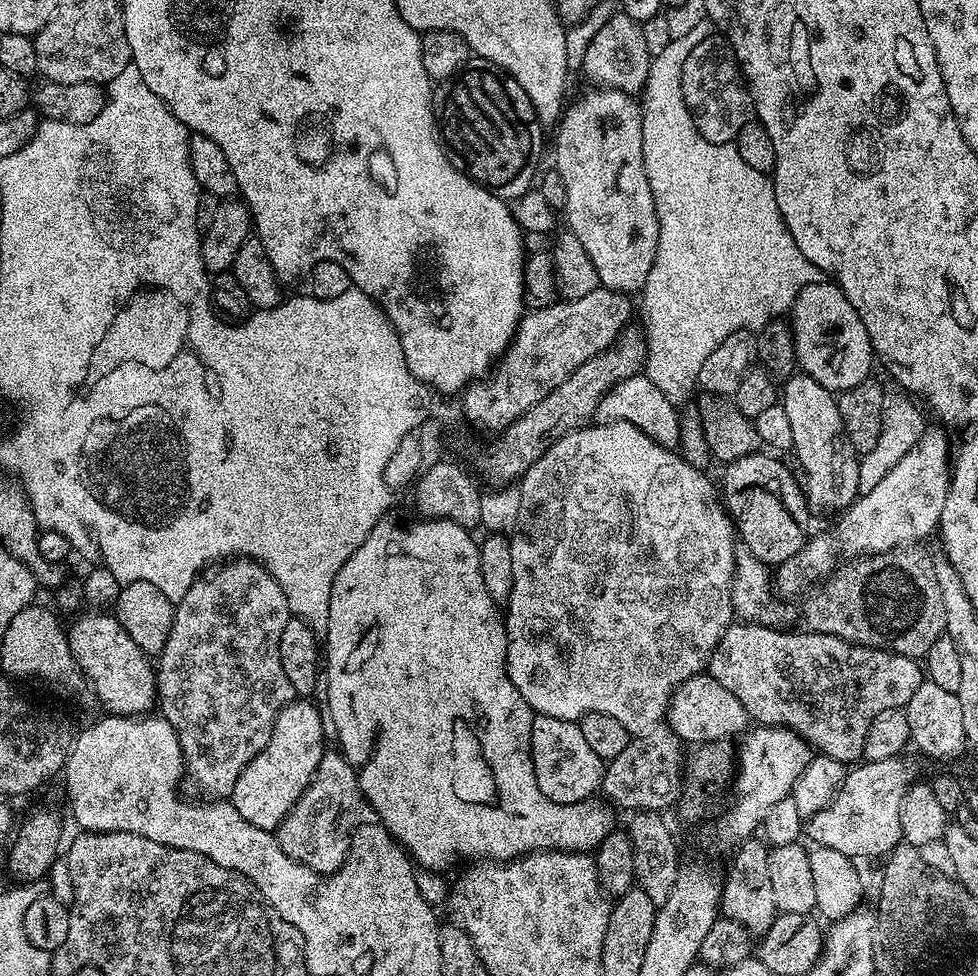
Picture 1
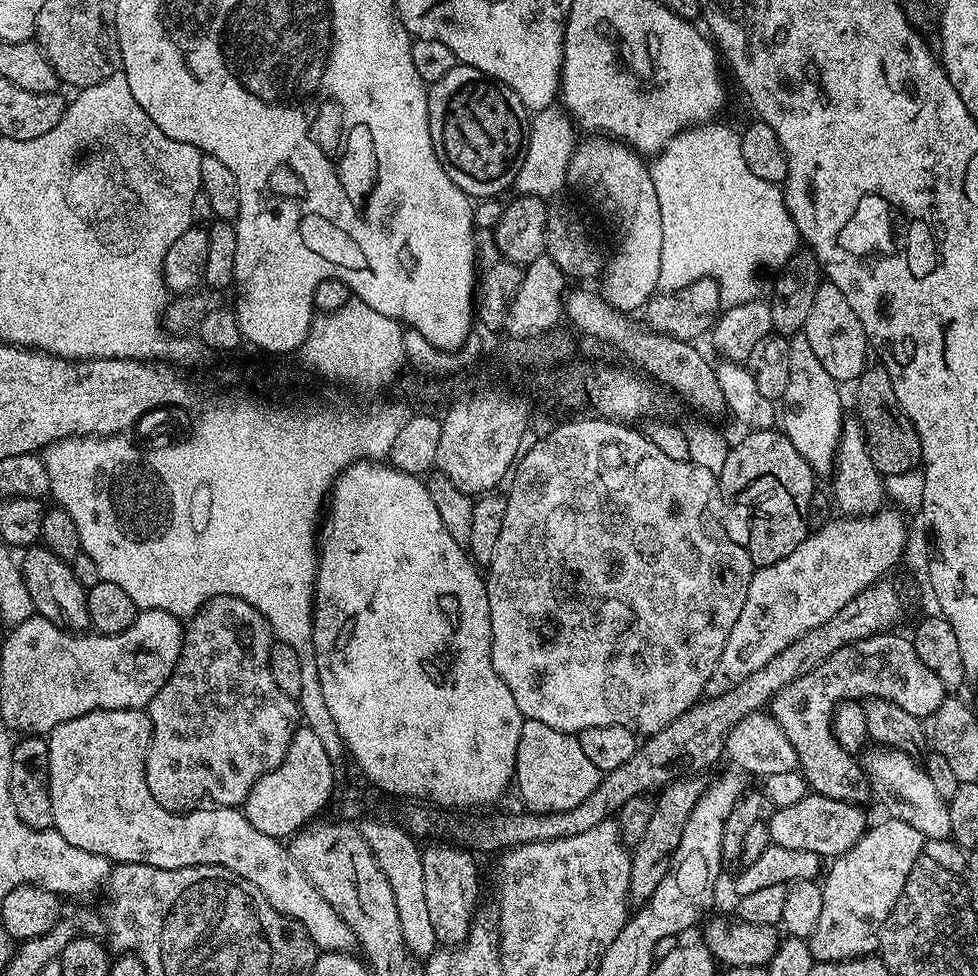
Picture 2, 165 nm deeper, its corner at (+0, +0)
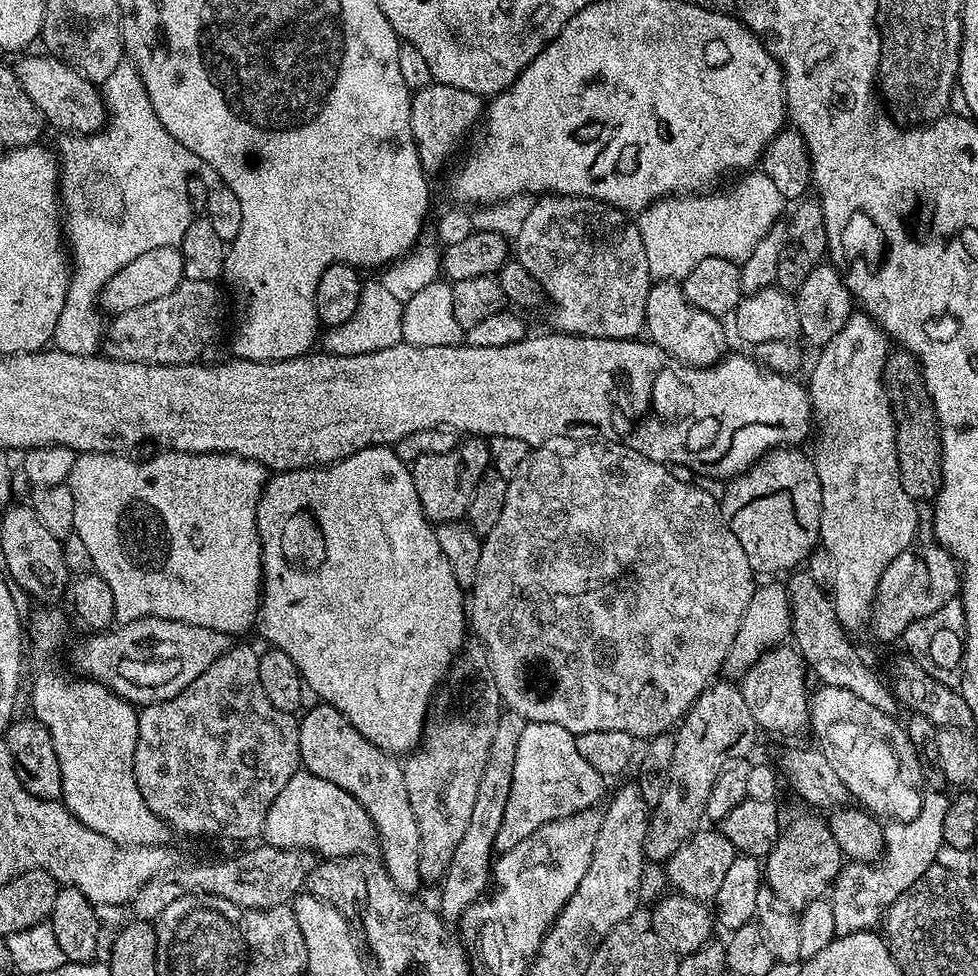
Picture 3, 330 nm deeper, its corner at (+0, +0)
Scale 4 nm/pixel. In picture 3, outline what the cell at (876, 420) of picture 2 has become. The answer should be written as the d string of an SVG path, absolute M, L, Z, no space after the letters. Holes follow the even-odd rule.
M903 350L889 351L884 367L884 385L896 413L896 449L902 477L902 490L917 502L932 502L943 484L940 423L932 409L920 364Z

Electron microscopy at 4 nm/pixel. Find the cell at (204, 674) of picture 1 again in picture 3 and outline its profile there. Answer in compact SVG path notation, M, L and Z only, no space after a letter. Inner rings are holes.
M240 644L229 647L226 654L222 654L222 658L218 658L210 666L210 670L202 670L202 674L198 674L198 678L194 678L194 682L190 682L190 686L186 686L186 690L182 690L174 698L163 700L157 704L146 704L139 709L138 712L138 742L134 746L134 782L138 782L138 790L142 790L142 798L146 802L146 806L154 815L168 825L173 833L181 832L184 836L225 836L228 840L252 840L255 836L259 837L264 830L266 822L266 814L270 810L270 806L274 802L274 798L278 798L278 794L282 794L282 786L286 786L286 782L290 782L290 778L298 771L301 771L302 765L300 762L300 751L298 750L298 730L300 725L297 717L290 712L283 712L274 707L270 702L270 698L266 698L266 693L262 690L262 681L258 679L258 662L260 657L257 649L252 649L248 644Z

